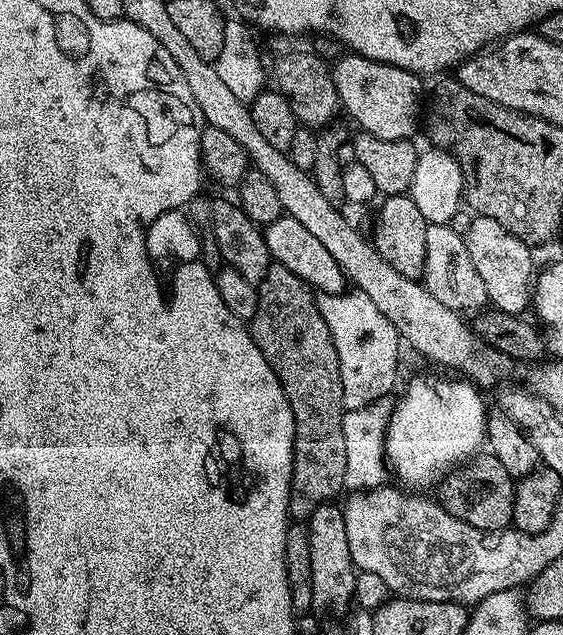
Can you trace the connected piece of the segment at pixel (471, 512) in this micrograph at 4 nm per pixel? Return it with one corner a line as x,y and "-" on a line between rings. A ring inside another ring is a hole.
486,451
447,473
437,488
436,497
447,513
456,519
479,530
499,532
511,524
515,482
498,458

